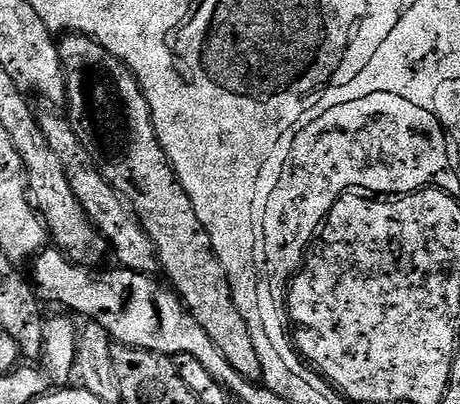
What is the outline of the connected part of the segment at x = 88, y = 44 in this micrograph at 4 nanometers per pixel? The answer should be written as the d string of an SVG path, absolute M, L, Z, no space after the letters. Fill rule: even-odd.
M67 33L63 38L66 39L58 42L58 51L66 73L64 110L76 136L80 136L80 144L88 148L102 175L114 185L114 190L122 195L138 221L142 223L142 227L148 232L158 253L161 273L166 273L165 281L181 298L182 305L197 320L200 328L204 328L204 332L212 336L216 348L224 352L224 360L228 360L228 364L232 364L232 368L236 368L236 372L240 372L244 380L261 383L260 355L256 353L256 344L252 342L252 332L248 332L248 324L244 324L244 316L240 316L240 308L238 302L233 299L228 276L220 260L214 255L212 240L204 224L200 224L200 216L196 216L196 208L192 208L192 200L188 200L188 192L184 192L178 173L174 171L174 165L162 150L160 140L156 136L150 105L138 77L127 68L125 62L112 56L112 52L105 50L96 39L87 38L84 34L71 33Z

